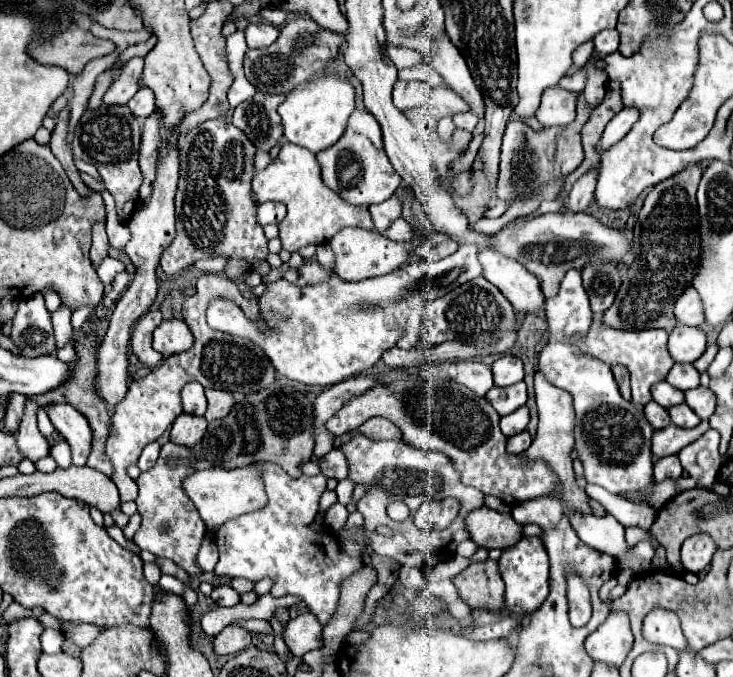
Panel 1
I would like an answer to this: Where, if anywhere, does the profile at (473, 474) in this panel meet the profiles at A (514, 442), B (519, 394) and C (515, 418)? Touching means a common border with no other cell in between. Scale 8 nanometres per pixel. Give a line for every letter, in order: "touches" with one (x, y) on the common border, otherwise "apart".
A: touches (508, 451)
B: touches (492, 405)
C: touches (500, 428)

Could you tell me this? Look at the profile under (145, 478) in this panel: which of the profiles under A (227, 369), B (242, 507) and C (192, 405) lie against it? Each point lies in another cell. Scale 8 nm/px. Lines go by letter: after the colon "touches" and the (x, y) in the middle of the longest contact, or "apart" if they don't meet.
A: touches (137, 490)
B: touches (188, 496)
C: apart

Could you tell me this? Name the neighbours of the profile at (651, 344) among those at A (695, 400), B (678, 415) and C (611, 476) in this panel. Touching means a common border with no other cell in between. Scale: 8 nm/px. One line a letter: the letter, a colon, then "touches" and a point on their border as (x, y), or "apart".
A: apart
B: apart
C: touches (588, 352)

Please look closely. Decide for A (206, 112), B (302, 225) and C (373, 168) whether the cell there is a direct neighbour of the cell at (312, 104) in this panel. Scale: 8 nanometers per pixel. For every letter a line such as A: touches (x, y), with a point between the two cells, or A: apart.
A: apart
B: touches (300, 146)
C: touches (341, 136)

